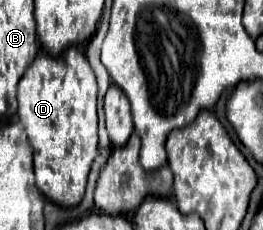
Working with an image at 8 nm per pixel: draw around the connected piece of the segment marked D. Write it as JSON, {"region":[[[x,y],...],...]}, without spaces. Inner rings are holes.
{"region":[[[75,45],[67,47],[59,57],[49,57],[47,53],[41,53],[41,57],[43,65],[29,65],[27,73],[17,83],[17,117],[25,125],[33,147],[35,181],[41,193],[63,207],[73,207],[83,199],[87,175],[97,155],[97,81],[91,65],[87,65],[85,53]]]}

